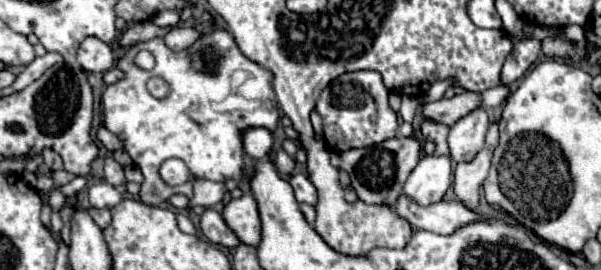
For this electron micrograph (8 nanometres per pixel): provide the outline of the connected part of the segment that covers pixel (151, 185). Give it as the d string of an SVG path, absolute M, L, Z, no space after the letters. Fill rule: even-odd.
M218 29L208 35L202 35L192 47L180 53L168 49L162 39L138 43L118 59L118 67L124 71L124 79L114 85L108 85L102 95L104 127L124 141L124 149L128 143L128 155L144 173L144 183L140 191L142 203L158 205L174 193L192 197L190 181L178 187L168 187L160 179L158 167L170 157L182 159L196 179L224 181L230 177L234 181L240 181L244 169L244 149L240 141L240 131L246 127L268 127L274 131L278 123L272 75L242 55L234 37L228 31ZM142 49L148 49L156 55L156 67L152 71L144 71L134 63L138 51ZM234 71L244 71L256 77L256 93L260 97L256 97L258 103L252 111L220 111L218 107L214 107L232 93ZM152 75L162 77L170 85L168 97L156 99L150 95L150 91L146 89L146 81Z

